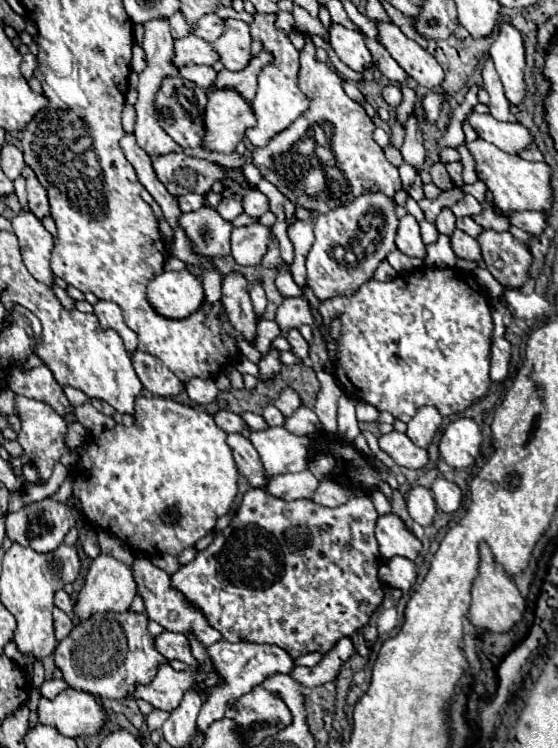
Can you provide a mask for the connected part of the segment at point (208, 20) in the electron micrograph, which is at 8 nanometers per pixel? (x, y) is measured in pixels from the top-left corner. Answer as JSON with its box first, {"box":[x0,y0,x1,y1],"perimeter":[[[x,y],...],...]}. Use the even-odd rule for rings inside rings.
{"box":[194,14,224,42],"perimeter":[[[206,14],[204,18],[200,18],[194,34],[208,40],[208,42],[214,42],[222,32],[224,32],[224,18],[216,16],[216,14]]]}

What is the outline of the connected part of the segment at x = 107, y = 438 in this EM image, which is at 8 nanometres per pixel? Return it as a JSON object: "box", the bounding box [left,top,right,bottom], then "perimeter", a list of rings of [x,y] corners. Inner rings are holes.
{"box":[74,396,238,556],"perimeter":[[[140,396],[130,428],[116,424],[114,430],[86,438],[86,454],[74,470],[74,496],[80,500],[82,512],[90,522],[112,532],[134,554],[178,556],[216,526],[216,520],[230,510],[238,494],[238,466],[226,436],[208,412],[194,410],[170,398]]]}

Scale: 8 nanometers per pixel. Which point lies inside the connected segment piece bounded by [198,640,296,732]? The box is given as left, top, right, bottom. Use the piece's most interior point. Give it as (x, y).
(243, 665)

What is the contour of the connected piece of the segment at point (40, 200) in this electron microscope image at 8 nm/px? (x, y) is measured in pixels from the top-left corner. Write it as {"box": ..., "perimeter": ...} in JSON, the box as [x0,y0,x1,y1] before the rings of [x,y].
{"box":[26,168,50,218],"perimeter":[[[26,168],[26,192],[28,192],[28,204],[30,204],[30,212],[36,218],[44,218],[50,214],[50,204],[48,204],[48,196],[46,190],[42,188],[42,184],[38,182],[38,178],[34,176],[32,170]]]}

